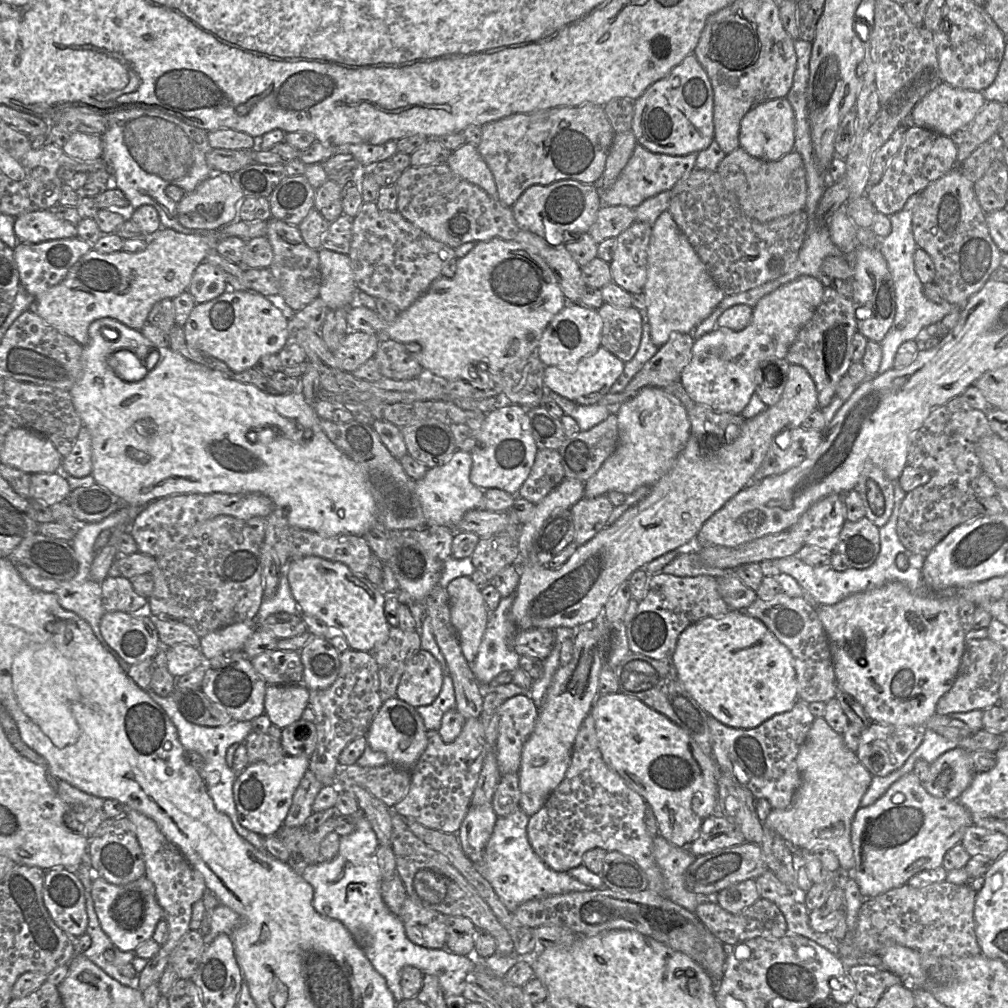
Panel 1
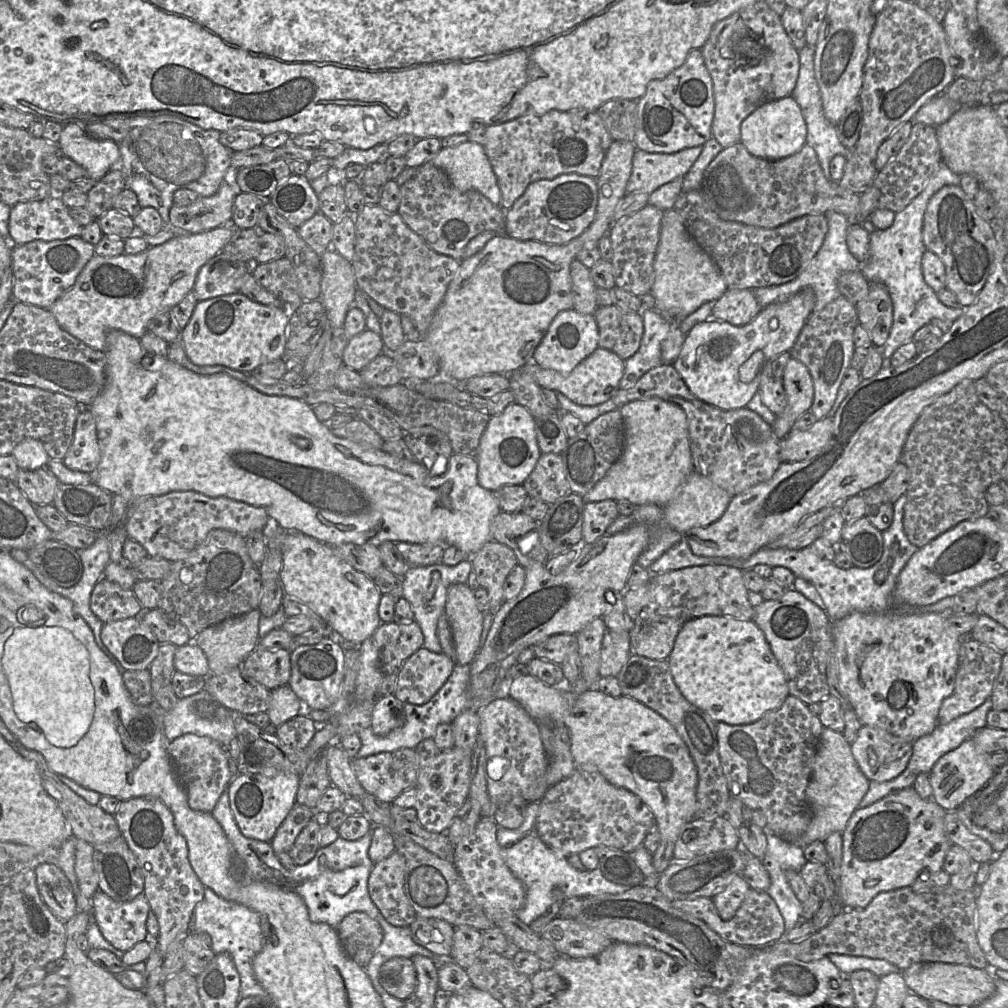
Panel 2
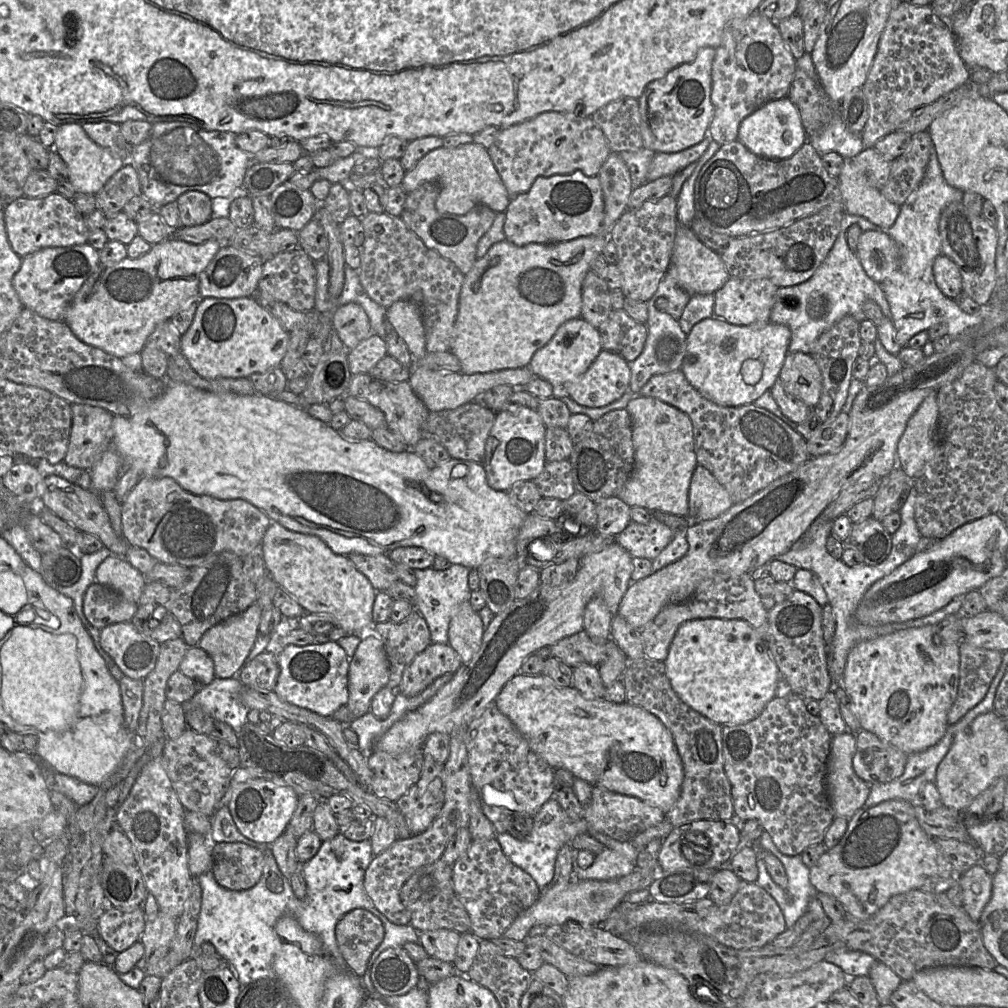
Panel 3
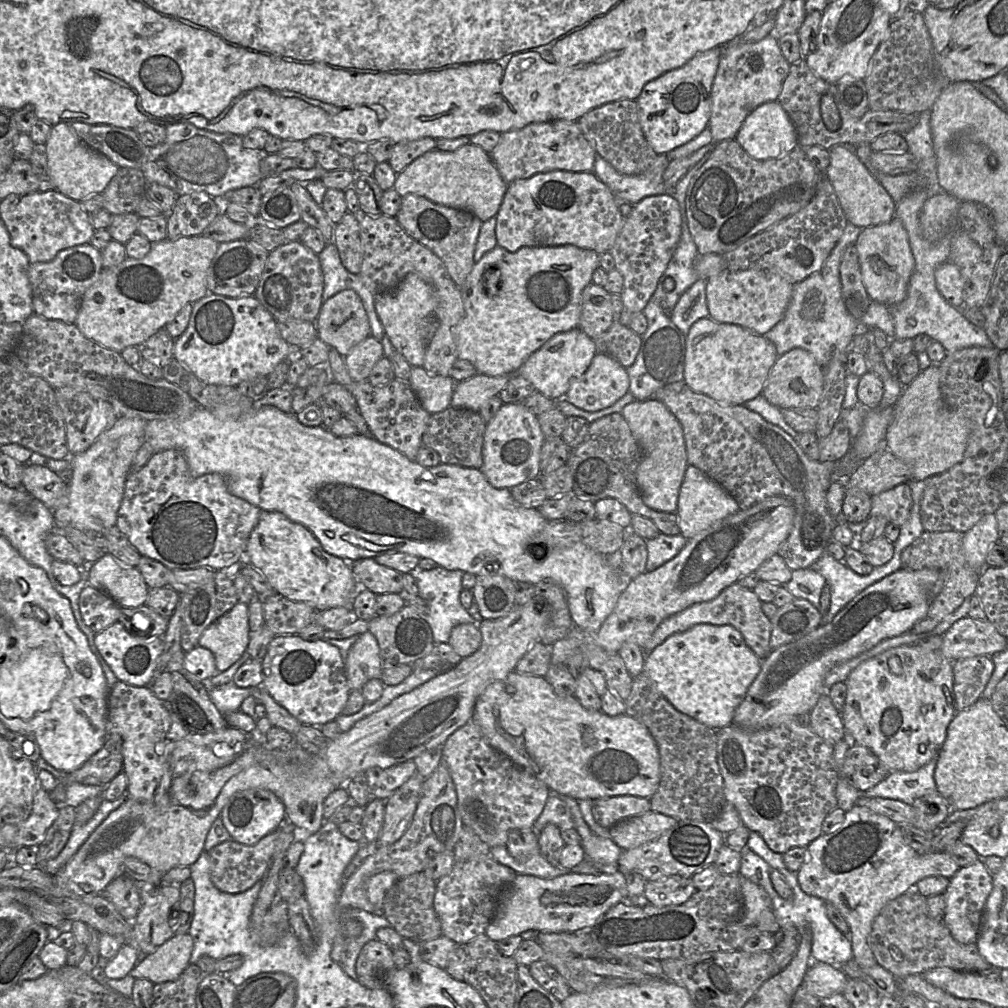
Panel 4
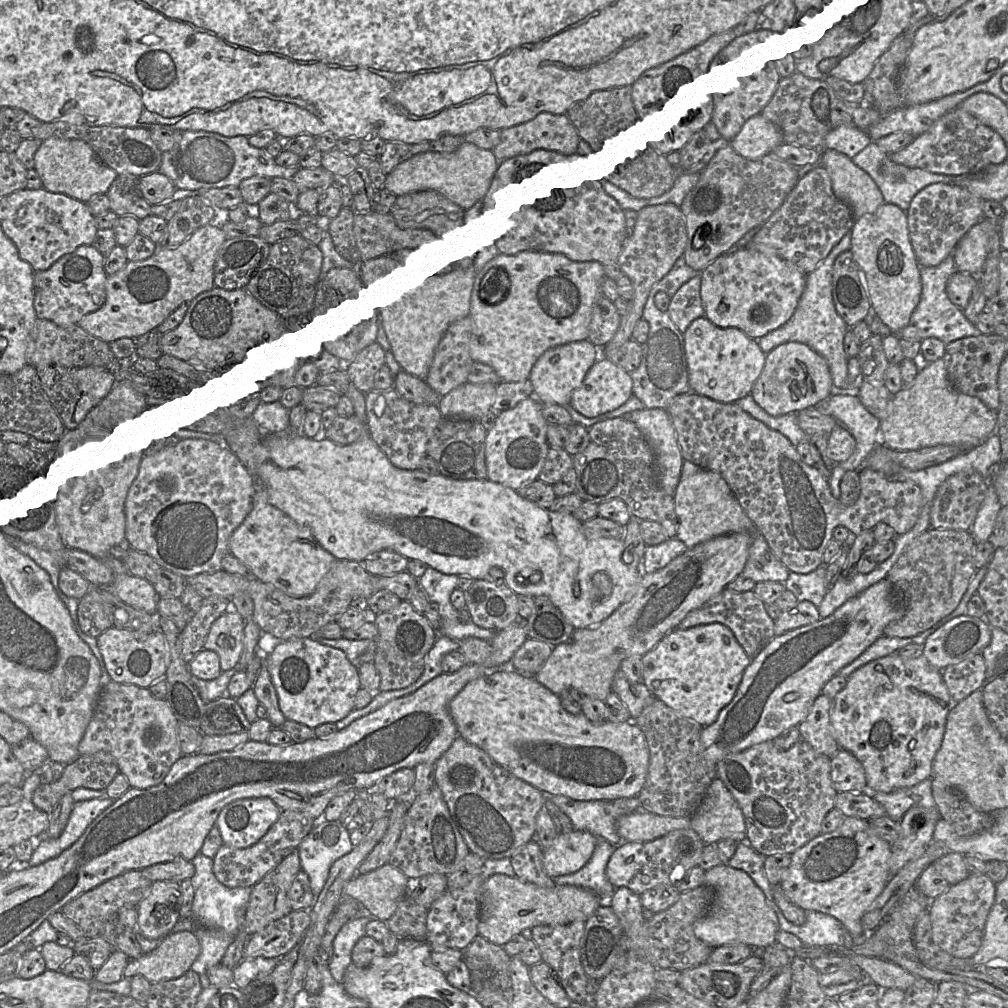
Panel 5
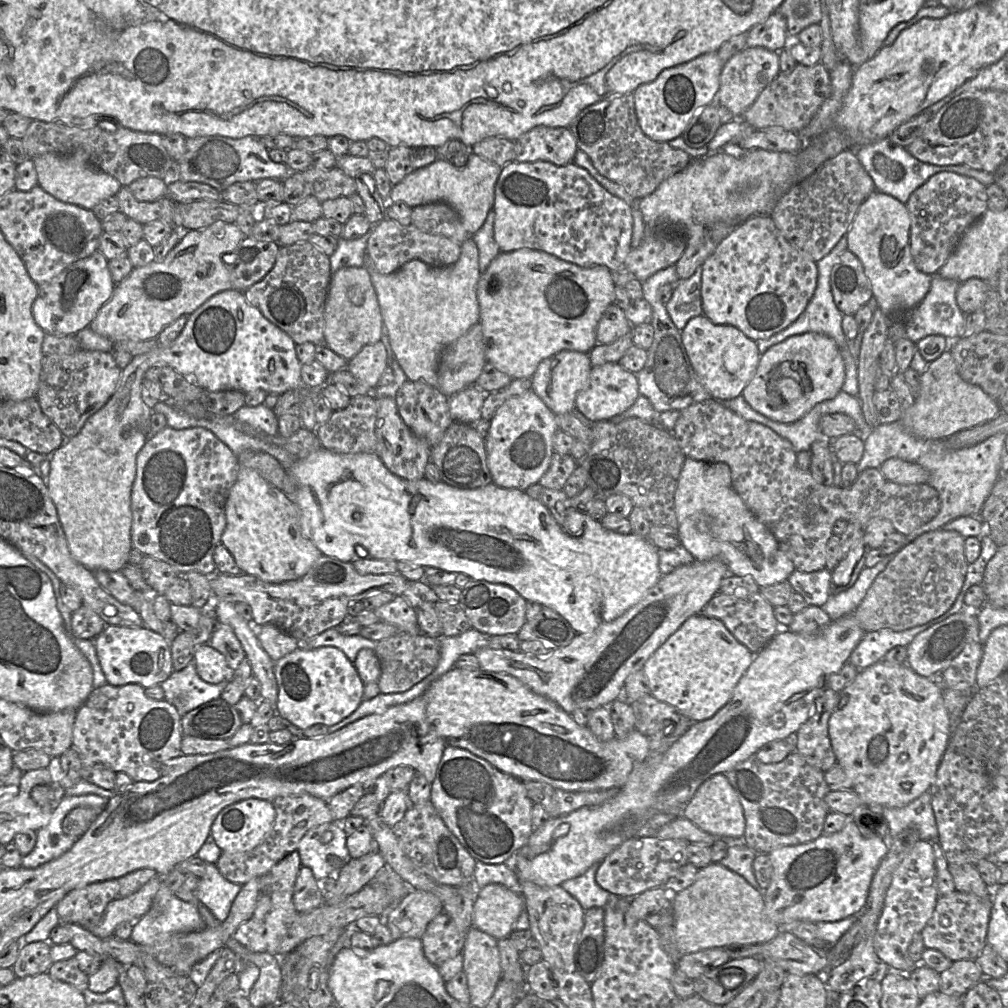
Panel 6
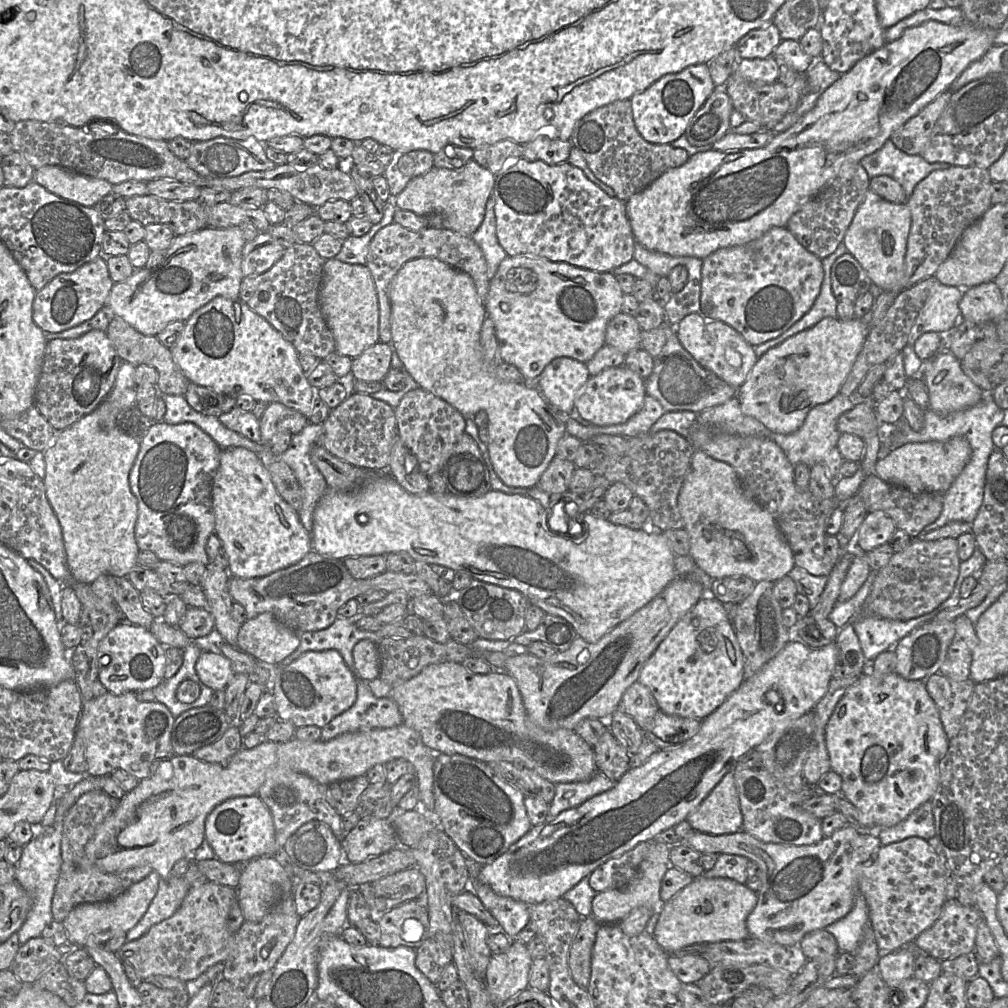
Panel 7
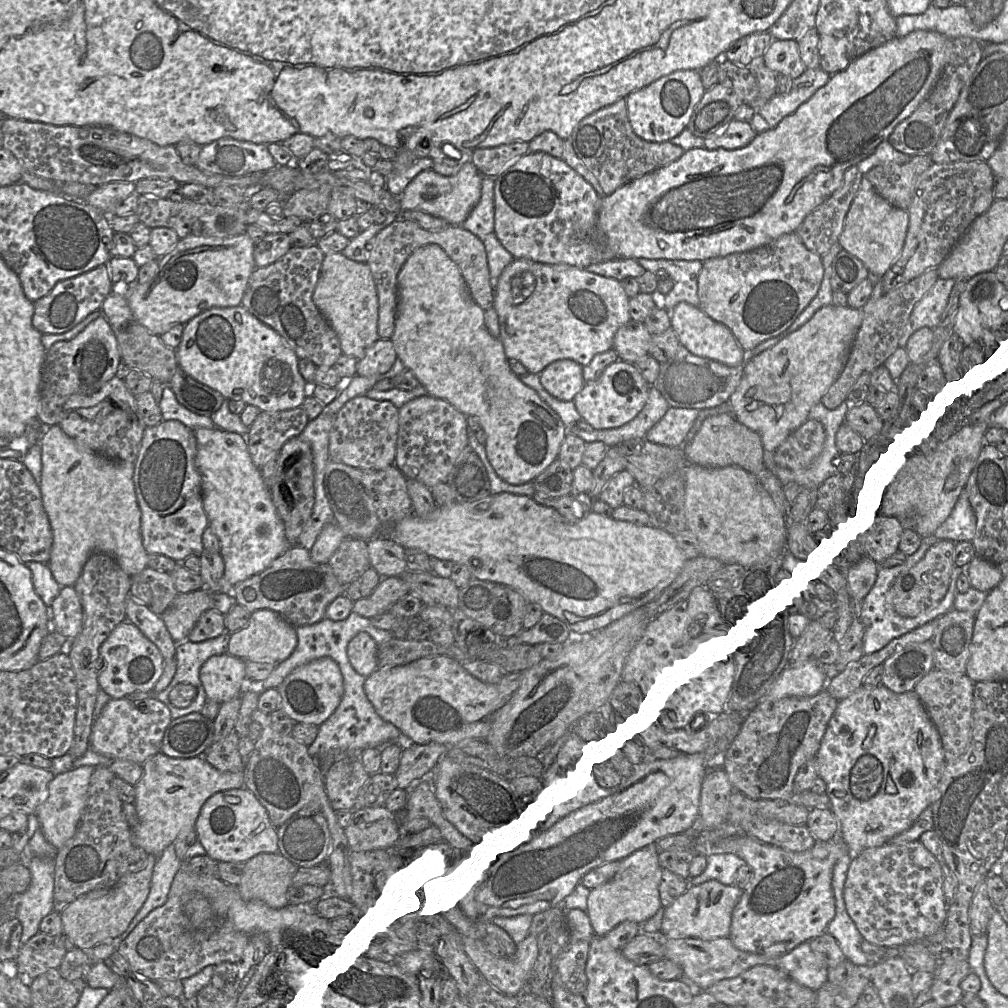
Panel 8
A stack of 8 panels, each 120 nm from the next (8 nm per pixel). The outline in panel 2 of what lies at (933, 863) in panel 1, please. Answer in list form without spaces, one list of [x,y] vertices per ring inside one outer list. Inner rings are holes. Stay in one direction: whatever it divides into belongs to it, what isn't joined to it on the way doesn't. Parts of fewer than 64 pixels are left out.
[[[913,786],[894,791],[869,806],[858,806],[842,832],[842,863],[835,886],[836,898],[843,908],[865,908],[880,892],[911,887],[921,873],[941,871],[952,844],[945,831],[946,812],[933,798],[922,798]]]

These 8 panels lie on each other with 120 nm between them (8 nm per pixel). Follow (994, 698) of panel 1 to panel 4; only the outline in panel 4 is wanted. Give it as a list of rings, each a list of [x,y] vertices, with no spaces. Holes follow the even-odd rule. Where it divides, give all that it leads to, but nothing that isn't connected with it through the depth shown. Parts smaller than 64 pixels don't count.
[[[978,655],[953,661],[953,693],[956,710],[964,710],[980,697],[994,671],[991,656]]]

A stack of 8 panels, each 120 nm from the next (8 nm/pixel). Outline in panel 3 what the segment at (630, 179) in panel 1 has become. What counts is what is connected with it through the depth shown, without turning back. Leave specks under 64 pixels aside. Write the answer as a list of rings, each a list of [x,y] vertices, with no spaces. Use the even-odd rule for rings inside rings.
[[[705,136],[701,142],[676,153],[657,152],[652,159],[647,181],[653,181],[664,176],[673,177],[693,162],[697,162],[707,149],[711,139]]]

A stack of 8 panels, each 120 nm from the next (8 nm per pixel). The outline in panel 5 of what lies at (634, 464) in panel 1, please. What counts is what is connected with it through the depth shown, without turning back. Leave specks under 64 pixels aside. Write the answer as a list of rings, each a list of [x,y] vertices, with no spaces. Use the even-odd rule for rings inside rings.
[[[644,408],[622,417],[633,422],[649,441],[655,455],[655,477],[661,488],[674,496],[684,459],[668,411],[661,408]]]

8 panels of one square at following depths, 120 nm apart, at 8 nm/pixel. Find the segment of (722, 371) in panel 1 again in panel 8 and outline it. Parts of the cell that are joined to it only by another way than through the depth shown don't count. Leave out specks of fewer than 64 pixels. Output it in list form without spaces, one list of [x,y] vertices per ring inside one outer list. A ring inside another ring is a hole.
[[[680,302],[672,311],[670,319],[671,327],[679,342],[693,355],[714,360],[730,367],[745,363],[748,353],[741,348],[730,329],[711,319],[699,307]]]

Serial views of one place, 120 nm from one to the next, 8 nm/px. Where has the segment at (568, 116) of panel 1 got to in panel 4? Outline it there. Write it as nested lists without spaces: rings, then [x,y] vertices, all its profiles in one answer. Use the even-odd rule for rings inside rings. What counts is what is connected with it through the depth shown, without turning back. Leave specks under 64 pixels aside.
[[[566,120],[531,123],[521,129],[504,132],[489,154],[507,184],[555,170],[592,172],[596,157],[594,147],[578,123]]]

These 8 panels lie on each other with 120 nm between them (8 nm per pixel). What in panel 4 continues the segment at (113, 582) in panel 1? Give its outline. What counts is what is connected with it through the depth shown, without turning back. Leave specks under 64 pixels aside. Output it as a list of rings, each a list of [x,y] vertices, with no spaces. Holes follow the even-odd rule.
[[[87,584],[81,591],[79,609],[84,624],[98,633],[118,622],[120,606],[105,592]]]

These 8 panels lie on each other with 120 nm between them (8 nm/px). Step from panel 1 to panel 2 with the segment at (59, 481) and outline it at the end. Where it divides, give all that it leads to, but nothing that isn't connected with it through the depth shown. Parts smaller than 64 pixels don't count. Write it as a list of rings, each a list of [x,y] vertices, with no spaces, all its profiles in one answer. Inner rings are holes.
[[[20,468],[15,483],[34,506],[52,504],[60,484],[57,477],[47,468]]]

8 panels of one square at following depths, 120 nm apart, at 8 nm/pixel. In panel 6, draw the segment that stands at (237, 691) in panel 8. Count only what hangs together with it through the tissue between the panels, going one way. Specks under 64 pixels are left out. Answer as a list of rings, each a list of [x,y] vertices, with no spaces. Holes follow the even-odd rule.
[[[203,644],[197,647],[194,654],[195,669],[199,677],[208,683],[218,684],[223,681],[232,681],[231,670],[226,658],[220,652]]]

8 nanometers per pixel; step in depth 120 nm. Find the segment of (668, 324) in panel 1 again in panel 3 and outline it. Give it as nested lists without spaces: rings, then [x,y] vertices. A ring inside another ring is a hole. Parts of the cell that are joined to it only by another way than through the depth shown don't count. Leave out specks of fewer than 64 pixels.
[[[678,225],[677,227],[668,274],[671,274],[677,284],[690,296],[714,294],[730,278],[720,257],[706,247],[687,225]]]

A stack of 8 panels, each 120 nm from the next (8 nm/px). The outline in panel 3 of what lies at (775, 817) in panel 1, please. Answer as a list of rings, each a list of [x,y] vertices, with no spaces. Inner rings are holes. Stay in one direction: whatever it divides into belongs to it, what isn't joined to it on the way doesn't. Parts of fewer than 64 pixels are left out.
[[[845,731],[831,736],[826,767],[826,790],[835,817],[851,818],[864,806],[870,785],[857,776],[852,759],[856,733]]]

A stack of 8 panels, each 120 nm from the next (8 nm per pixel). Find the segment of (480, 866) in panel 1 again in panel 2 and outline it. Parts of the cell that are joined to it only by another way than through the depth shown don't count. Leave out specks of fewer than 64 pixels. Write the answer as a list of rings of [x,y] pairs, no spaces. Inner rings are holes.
[[[538,802],[528,803],[526,816],[521,826],[515,830],[499,827],[497,841],[506,865],[523,884],[526,896],[523,907],[516,916],[526,925],[546,913],[554,903],[562,904],[572,897],[600,896],[620,894],[629,888],[607,880],[600,868],[592,871],[580,871],[572,867],[568,859],[554,853],[539,837],[536,819],[540,810]]]

